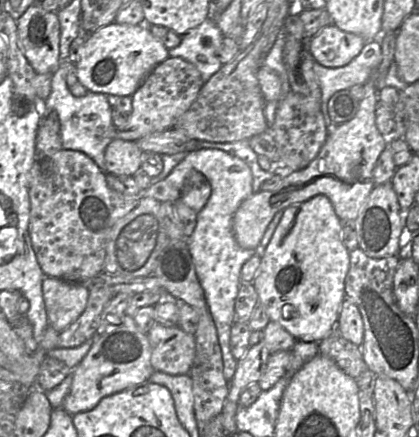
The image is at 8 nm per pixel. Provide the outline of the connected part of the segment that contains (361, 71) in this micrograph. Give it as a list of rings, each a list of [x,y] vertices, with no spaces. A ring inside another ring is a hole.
[[[379,39],[369,40],[362,51],[347,65],[337,68],[325,67],[317,61],[313,70],[321,88],[321,111],[325,124],[330,127],[327,114],[331,96],[340,90],[365,84],[382,61],[382,48]]]

